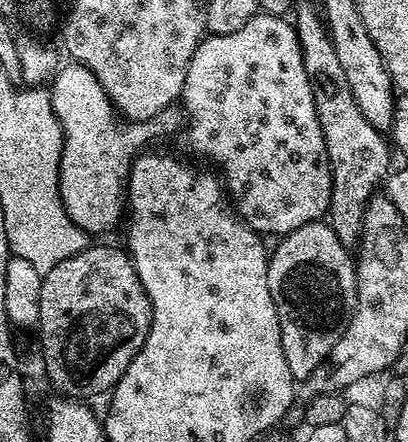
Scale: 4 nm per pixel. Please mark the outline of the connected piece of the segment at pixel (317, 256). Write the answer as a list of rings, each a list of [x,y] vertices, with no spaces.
[[[318,221],[308,223],[291,234],[284,236],[277,248],[272,248],[269,260],[269,276],[267,285],[271,297],[275,301],[275,309],[279,317],[279,333],[283,353],[287,357],[287,369],[291,369],[294,380],[300,381],[308,377],[314,370],[322,366],[330,358],[334,345],[345,332],[343,321],[349,321],[357,303],[357,281],[354,271],[354,260],[348,250],[345,250],[339,237],[336,236],[328,222]]]

